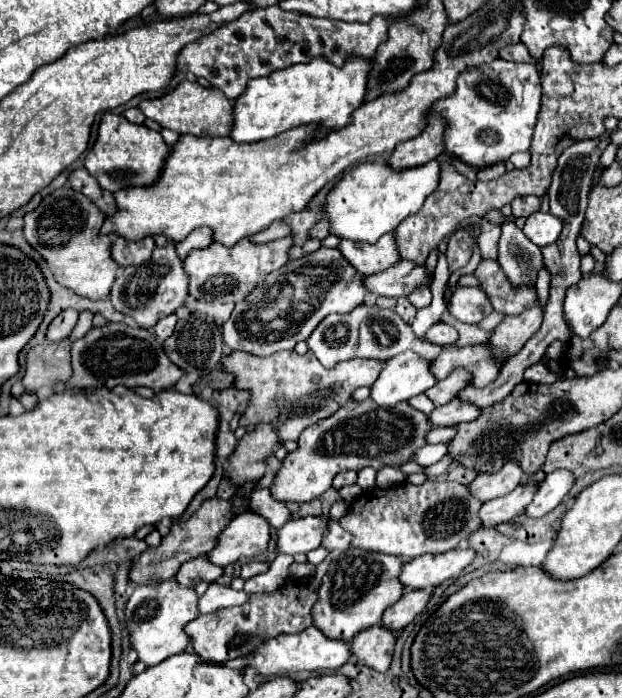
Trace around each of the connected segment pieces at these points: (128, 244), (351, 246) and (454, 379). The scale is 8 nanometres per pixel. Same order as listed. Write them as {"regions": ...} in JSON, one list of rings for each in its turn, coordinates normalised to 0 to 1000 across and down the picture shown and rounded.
{"regions":[[[[232,338],[228,344],[183,344],[180,352],[180,370],[193,381],[222,381],[241,372],[244,358],[248,358],[248,341]]],[[[633,332],[614,338],[614,344],[601,350],[569,350],[569,344],[550,344],[543,358],[585,395],[608,393],[643,372],[640,350],[633,350]]],[[[736,527],[736,533],[727,533],[720,542],[704,544],[688,562],[685,567],[691,573],[698,573],[698,579],[717,579],[727,570],[736,567],[736,562],[743,556],[756,553],[756,533],[749,533],[746,527]]]]}

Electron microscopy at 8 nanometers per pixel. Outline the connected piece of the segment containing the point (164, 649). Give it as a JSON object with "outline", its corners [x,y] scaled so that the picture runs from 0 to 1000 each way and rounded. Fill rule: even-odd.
{"outline":[[[283,828],[260,831],[251,840],[222,840],[206,857],[203,885],[209,920],[222,934],[225,948],[248,954],[260,946],[296,934],[305,926],[305,911],[299,911],[299,894],[318,885],[318,851],[312,842],[286,840]]]}

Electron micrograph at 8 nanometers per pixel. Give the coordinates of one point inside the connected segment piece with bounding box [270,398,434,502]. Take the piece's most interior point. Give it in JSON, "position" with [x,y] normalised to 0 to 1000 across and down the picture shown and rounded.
{"position":[579,622]}

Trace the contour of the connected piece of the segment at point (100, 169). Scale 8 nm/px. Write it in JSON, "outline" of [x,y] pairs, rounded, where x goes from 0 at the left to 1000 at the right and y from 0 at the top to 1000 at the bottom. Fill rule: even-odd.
{"outline":[[[170,160],[161,172],[158,201],[141,218],[135,238],[158,258],[164,272],[190,275],[190,269],[248,264],[248,258],[254,258],[254,246],[260,246],[260,229],[267,229],[270,221],[273,209],[260,201],[257,189],[248,189],[232,178],[212,178],[199,166]]]}

